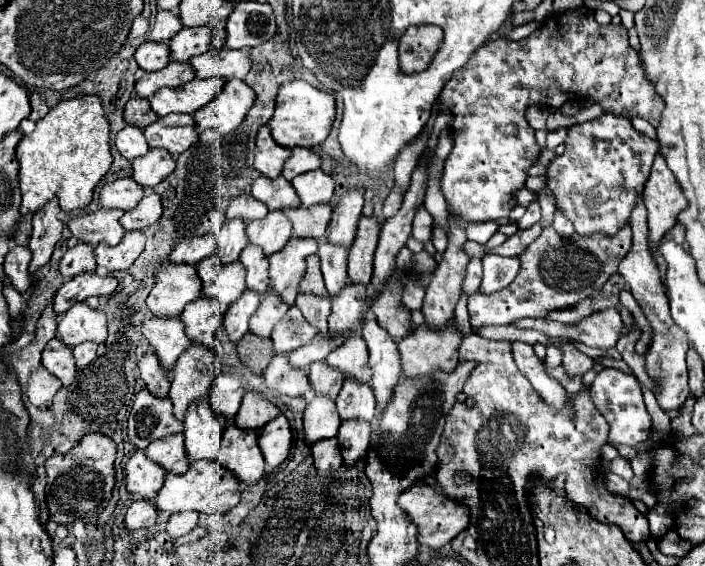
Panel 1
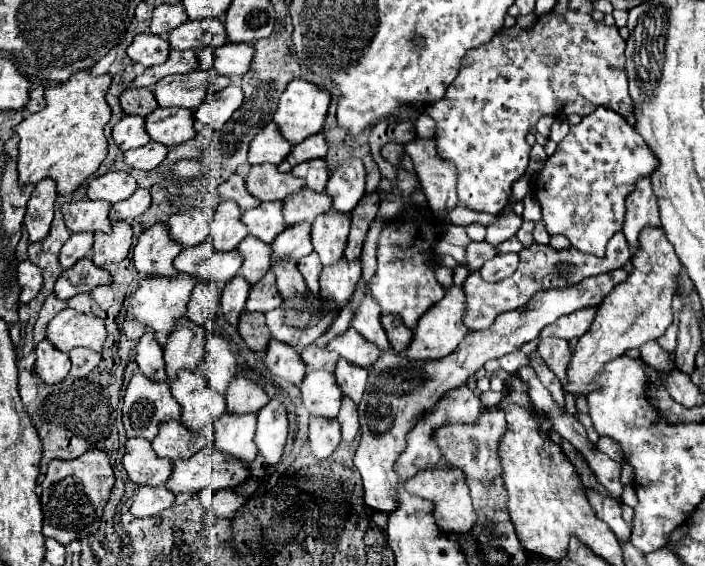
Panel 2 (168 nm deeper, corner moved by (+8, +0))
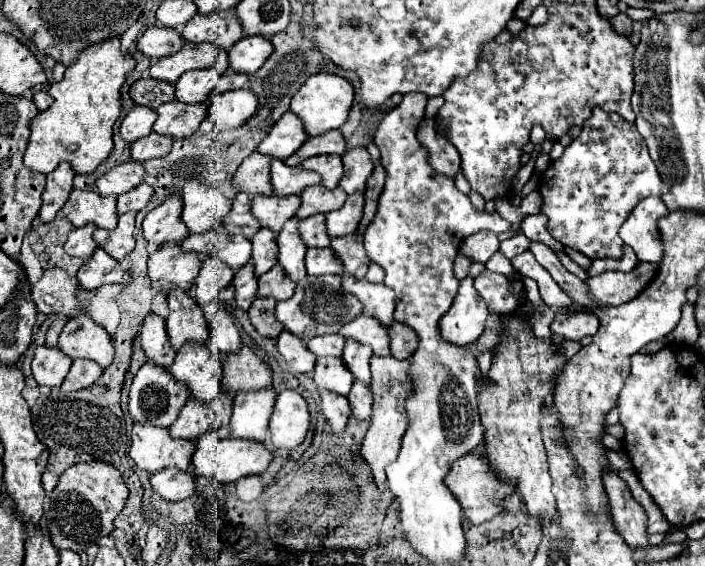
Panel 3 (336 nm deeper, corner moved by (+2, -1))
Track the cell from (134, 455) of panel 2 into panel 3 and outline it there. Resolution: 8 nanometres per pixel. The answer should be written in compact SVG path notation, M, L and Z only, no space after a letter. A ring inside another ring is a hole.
M135 423L131 431L131 459L137 467L157 473L159 469L179 467L189 471L191 453L195 451L195 441L175 441L169 429L157 425Z

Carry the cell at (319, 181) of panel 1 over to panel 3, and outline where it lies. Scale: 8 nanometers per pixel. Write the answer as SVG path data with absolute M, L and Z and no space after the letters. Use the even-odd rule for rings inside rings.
M319 155L319 157L309 157L307 161L301 163L305 169L315 171L323 177L323 185L327 189L335 189L339 185L339 177L343 175L343 165L341 165L341 155Z

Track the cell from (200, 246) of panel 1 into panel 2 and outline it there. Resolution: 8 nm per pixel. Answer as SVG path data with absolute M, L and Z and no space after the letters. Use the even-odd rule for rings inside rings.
M195 208L189 212L179 212L167 220L169 236L177 244L183 244L183 248L197 246L209 236L209 224L211 222L213 222L211 210Z

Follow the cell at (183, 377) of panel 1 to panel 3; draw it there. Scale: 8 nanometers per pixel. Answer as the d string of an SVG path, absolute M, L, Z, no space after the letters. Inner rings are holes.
M175 289L175 293L169 293L167 333L175 349L181 349L187 341L207 341L209 327L205 313L195 305L189 291L183 293L181 289Z

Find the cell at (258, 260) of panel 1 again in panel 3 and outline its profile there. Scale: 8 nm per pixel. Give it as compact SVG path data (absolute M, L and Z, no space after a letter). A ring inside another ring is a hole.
M261 227L251 239L251 243L253 243L251 263L255 265L255 275L261 277L265 271L269 271L277 263L277 241L271 229Z

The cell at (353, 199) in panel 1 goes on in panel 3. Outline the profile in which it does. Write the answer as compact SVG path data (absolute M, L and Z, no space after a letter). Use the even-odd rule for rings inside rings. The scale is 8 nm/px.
M357 147L357 149L345 151L341 159L343 159L345 173L341 177L339 187L345 189L347 195L355 191L365 191L365 181L373 171L373 161L371 161L369 151L365 147Z

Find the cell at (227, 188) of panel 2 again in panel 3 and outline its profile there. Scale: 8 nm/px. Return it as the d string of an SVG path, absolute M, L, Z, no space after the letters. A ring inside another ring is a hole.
M251 153L237 169L235 173L235 179L233 179L233 185L247 193L249 197L261 193L261 195L271 195L273 189L271 189L271 173L269 173L269 167L271 167L271 157L263 155L263 153Z

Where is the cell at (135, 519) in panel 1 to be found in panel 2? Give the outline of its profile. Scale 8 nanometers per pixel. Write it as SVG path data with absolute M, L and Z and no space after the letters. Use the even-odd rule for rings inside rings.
M139 486L139 490L133 496L131 504L131 514L135 518L149 518L157 516L163 510L167 510L175 502L175 496L165 488L165 486Z

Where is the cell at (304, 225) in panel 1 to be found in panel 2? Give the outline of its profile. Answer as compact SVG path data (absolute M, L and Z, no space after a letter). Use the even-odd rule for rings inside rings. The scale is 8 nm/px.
M303 188L299 194L289 196L289 200L283 202L283 218L289 226L299 224L299 222L313 222L319 214L329 212L331 208L331 198L321 192L313 192L309 188Z

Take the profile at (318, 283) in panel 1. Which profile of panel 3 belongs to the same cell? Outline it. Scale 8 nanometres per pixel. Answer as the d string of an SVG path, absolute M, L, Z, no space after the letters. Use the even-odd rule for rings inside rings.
M331 247L325 249L307 249L307 273L309 275L323 275L323 273L343 273L343 265L335 261L335 255L331 253Z

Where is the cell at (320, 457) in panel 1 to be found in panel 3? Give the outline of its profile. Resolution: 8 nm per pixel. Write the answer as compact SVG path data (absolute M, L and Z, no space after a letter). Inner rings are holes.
M321 389L321 411L323 411L327 423L333 427L333 431L341 433L351 415L351 405L349 405L347 397L339 397L337 393Z

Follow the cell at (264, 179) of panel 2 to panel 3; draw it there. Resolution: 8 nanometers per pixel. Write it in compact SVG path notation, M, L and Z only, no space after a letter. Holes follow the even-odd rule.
M275 159L271 163L271 179L273 179L273 191L279 197L301 193L305 187L319 185L321 177L315 171L307 171L301 165L289 167L283 161Z

